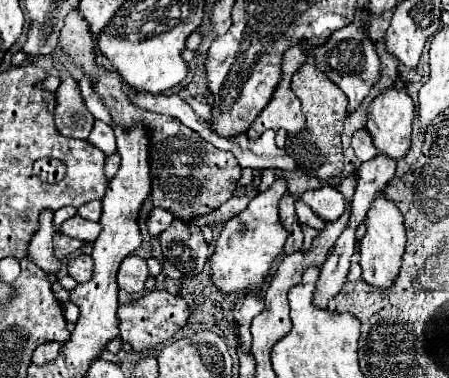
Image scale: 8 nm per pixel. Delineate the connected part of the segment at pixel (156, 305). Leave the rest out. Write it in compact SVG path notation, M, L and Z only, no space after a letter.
M165 289L163 291L149 291L129 305L119 305L117 317L119 317L121 341L131 343L133 351L145 351L145 349L151 349L151 347L171 339L185 325L185 321L189 317L189 305L177 293L169 293Z

